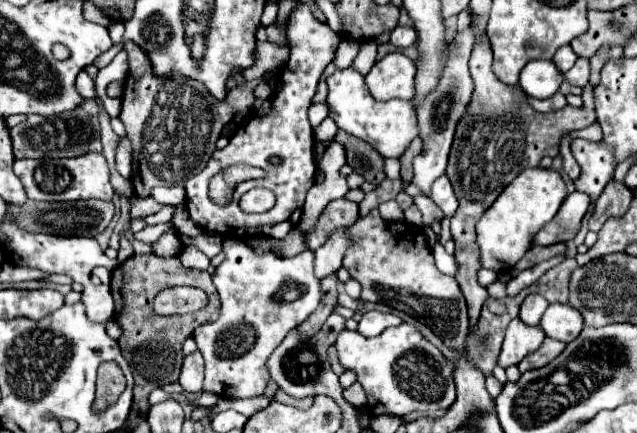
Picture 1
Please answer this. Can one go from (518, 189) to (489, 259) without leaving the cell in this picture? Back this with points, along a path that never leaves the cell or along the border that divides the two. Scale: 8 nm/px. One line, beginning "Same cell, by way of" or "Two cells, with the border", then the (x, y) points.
Same cell, by way of (503, 224)

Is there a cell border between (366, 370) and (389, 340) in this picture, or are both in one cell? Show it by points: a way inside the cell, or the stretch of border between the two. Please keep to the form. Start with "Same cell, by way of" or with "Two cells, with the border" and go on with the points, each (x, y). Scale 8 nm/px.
Same cell, by way of (381, 359)

